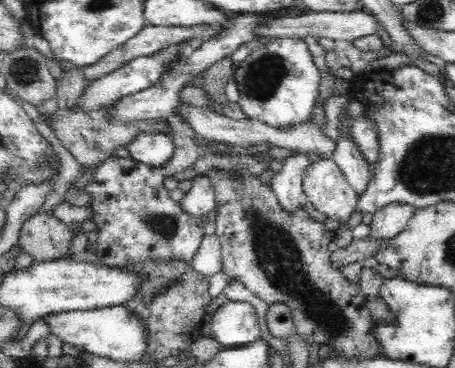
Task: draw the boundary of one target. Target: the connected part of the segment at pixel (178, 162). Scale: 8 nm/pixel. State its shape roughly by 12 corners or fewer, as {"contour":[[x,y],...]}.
{"contour":[[178,115],[173,128],[174,151],[161,169],[165,177],[187,172],[202,154],[196,134]]}

